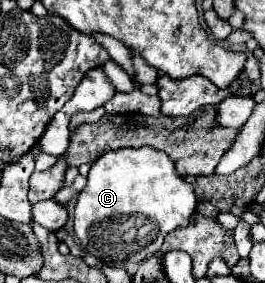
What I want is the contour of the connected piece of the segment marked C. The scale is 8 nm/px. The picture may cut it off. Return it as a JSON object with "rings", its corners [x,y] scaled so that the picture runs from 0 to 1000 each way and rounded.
{"rings":[[[460,519],[415,541],[392,541],[362,562],[332,611],[332,647],[302,675],[287,739],[279,739],[279,830],[302,852],[309,880],[370,908],[408,943],[483,943],[543,922],[551,908],[581,901],[619,830],[657,816],[664,802],[702,802],[717,760],[740,731],[740,689],[725,654],[672,625],[649,562],[626,541],[604,541],[574,519]]]}

